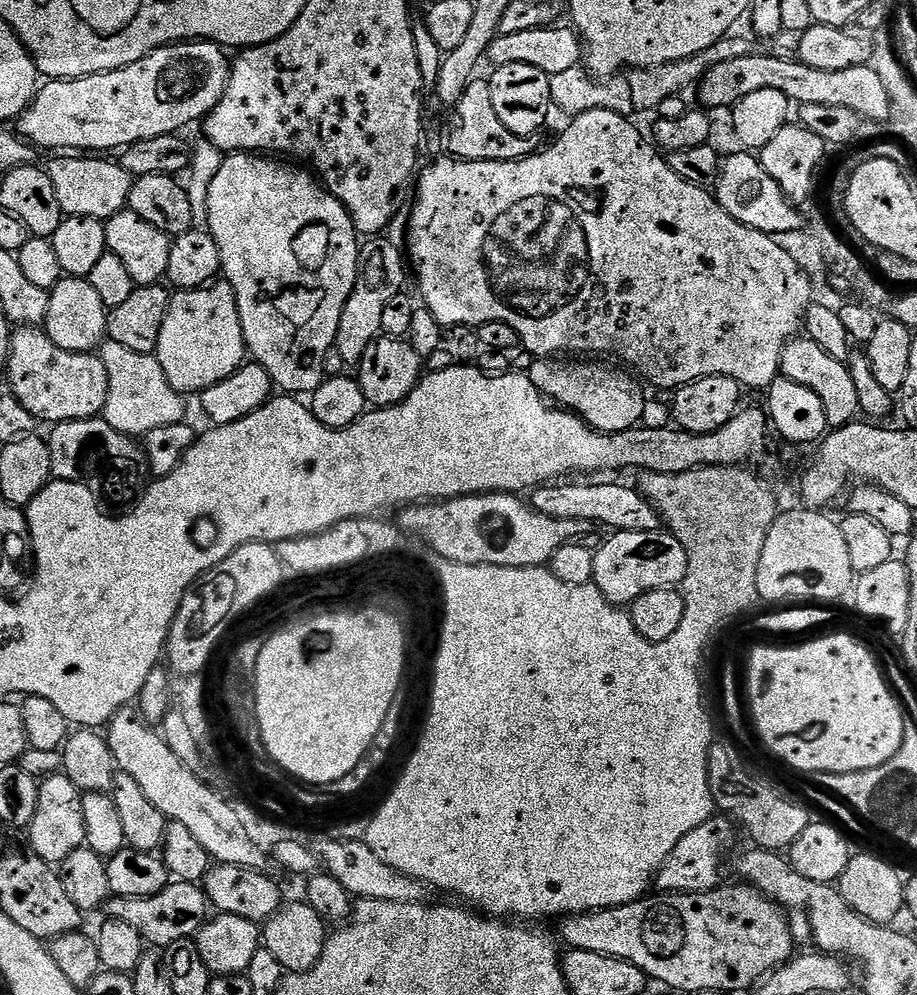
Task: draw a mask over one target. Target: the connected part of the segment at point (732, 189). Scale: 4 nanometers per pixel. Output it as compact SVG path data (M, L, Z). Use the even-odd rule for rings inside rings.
M739 150L725 159L720 166L720 176L714 185L716 201L738 222L750 226L768 236L784 238L787 232L800 228L801 209L788 198L778 184L760 164L759 155L748 150Z

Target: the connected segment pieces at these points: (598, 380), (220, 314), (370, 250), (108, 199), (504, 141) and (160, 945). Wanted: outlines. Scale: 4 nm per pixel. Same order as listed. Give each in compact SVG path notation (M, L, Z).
M536 362L530 371L532 384L540 389L541 396L567 411L577 413L581 420L587 422L597 432L624 432L627 428L637 427L640 415L644 412L644 396L636 389L636 384L628 380L627 371L619 372L616 368L607 368L604 364L552 364L556 362Z
M212 282L202 288L177 291L169 299L154 355L170 386L181 394L205 392L244 367L246 349L242 322L231 286L227 282Z
M368 238L361 243L354 290L350 294L350 298L346 298L346 306L342 310L342 318L338 322L338 334L334 347L338 350L338 354L342 354L344 363L348 366L359 365L360 359L366 354L366 350L382 333L382 314L386 311L386 305L390 303L390 298L394 298L394 294L403 292L406 288L406 285L404 285L405 253L402 251L401 245L399 248L394 241L384 239Z
M56 154L53 156L56 157L46 164L46 171L50 182L54 182L54 194L58 197L58 206L62 206L65 217L94 218L106 222L114 214L128 208L134 176L133 173L128 173L122 165L108 160L112 158L97 158L92 154Z
M473 79L471 86L464 91L460 101L451 109L452 125L448 128L448 148L457 160L477 160L478 162L506 162L521 160L523 156L537 151L536 140L531 136L512 134L502 124L491 105L490 84L487 79Z
M176 880L169 882L162 891L153 896L129 900L124 896L118 896L109 899L106 912L111 919L134 926L134 930L138 930L138 934L144 939L145 945L156 950L166 950L174 942L195 937L197 930L209 919L210 905L208 896L200 884L187 884L185 880Z

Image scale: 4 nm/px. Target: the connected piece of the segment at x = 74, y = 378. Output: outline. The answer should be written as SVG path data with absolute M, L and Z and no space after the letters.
M20 326L12 333L12 349L8 355L6 379L11 395L33 415L38 422L44 420L48 426L55 426L67 420L90 420L103 413L107 400L107 368L99 355L91 352L71 352L54 346L48 333L40 326Z

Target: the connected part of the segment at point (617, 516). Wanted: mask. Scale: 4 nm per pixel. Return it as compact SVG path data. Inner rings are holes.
M556 482L551 486L541 486L531 493L530 503L536 511L553 516L559 520L585 520L601 529L617 532L659 532L662 528L660 511L645 498L643 492L635 487L627 488L624 484L568 484L572 482Z

